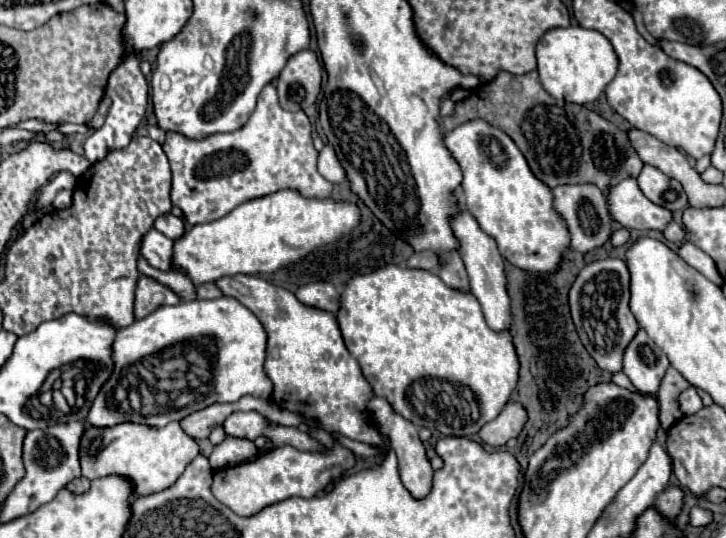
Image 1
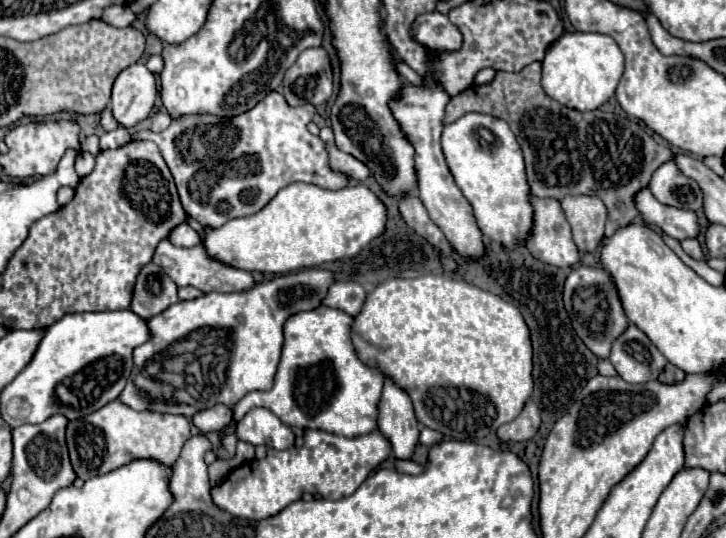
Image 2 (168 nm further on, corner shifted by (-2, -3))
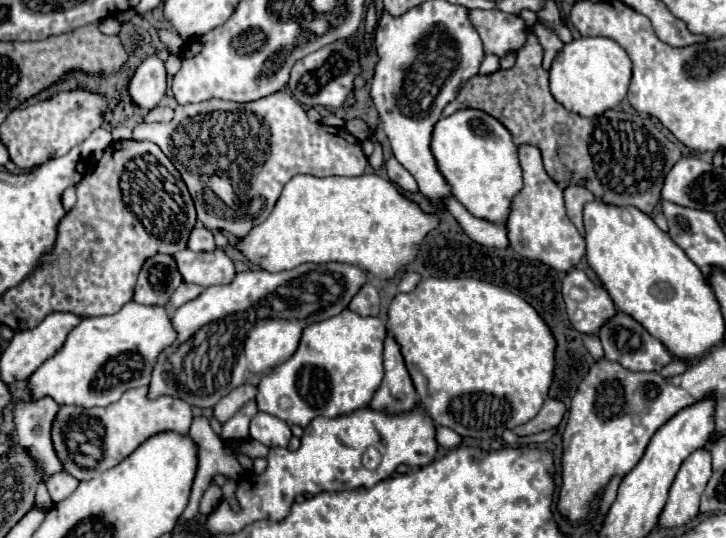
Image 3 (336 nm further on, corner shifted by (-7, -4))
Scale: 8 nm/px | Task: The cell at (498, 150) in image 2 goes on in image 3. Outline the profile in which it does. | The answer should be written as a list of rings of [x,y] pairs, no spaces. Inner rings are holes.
[[[465,108],[441,118],[431,134],[431,152],[451,194],[473,214],[495,224],[507,222],[513,196],[523,188],[517,146],[509,130],[487,112]]]

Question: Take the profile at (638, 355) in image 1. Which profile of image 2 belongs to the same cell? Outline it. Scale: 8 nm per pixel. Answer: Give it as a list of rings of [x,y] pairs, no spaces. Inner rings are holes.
[[[630,323],[628,329],[614,341],[610,363],[624,381],[648,383],[650,379],[658,379],[668,361],[646,333]]]

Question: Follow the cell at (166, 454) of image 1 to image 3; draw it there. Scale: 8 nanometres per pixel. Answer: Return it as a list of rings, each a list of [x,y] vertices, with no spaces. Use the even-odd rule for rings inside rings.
[[[149,386],[127,390],[115,404],[107,408],[79,408],[65,404],[59,406],[55,424],[51,426],[51,440],[63,470],[77,480],[91,480],[119,464],[139,444],[157,432],[175,430],[179,434],[187,434],[193,420],[191,406],[185,400],[173,396],[159,396],[151,400],[147,398],[147,392]]]

